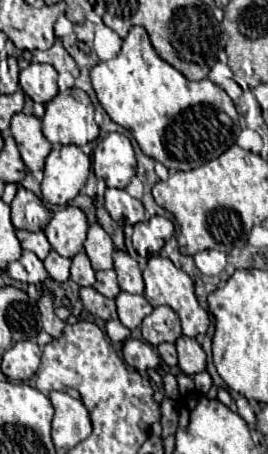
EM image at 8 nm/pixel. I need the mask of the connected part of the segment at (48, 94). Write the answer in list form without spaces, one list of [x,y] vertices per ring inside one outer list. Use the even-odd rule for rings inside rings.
[[[31,63],[21,71],[19,85],[35,103],[49,103],[57,95],[57,71],[51,65]]]

